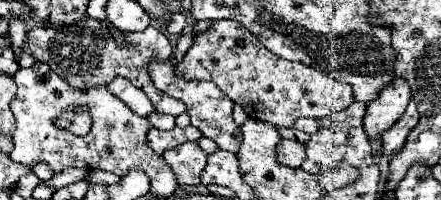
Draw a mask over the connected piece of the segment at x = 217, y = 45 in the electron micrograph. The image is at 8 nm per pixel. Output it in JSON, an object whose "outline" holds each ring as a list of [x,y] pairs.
{"outline":[[[217,20],[211,30],[201,32],[183,60],[175,66],[175,74],[183,80],[211,80],[239,104],[249,118],[271,122],[273,126],[293,126],[301,116],[323,118],[345,110],[355,102],[353,88],[333,80],[323,70],[307,64],[283,60],[271,54],[255,34],[231,20]]]}

